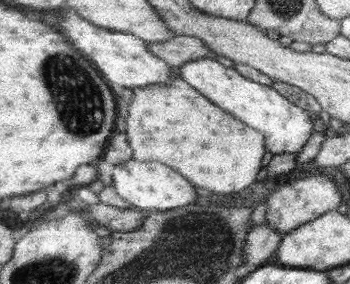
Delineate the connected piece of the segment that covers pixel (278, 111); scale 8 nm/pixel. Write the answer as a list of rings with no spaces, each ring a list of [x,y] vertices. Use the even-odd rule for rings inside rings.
[[[213,57],[191,60],[181,68],[179,74],[212,103],[261,131],[265,135],[266,149],[273,155],[300,153],[312,133],[321,129],[314,116],[288,101],[274,87],[248,79],[235,68],[220,65]]]

